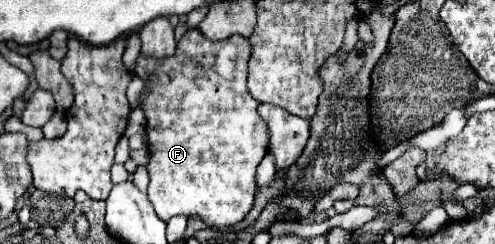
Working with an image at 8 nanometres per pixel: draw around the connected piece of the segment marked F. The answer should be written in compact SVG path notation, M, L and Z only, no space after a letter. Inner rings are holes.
M188 30L178 40L176 52L170 58L160 60L160 58L144 56L144 54L138 56L136 66L134 66L134 76L142 78L148 88L148 96L140 104L140 108L146 114L146 138L148 138L148 152L150 152L148 196L150 196L150 202L154 204L154 210L160 216L160 220L168 222L172 216L200 216L202 222L208 224L210 228L228 228L228 226L234 226L236 222L240 222L252 210L254 196L256 196L256 168L262 162L262 158L266 156L266 146L268 146L268 124L258 116L258 112L256 112L258 102L248 92L246 78L248 78L250 54L252 54L252 48L244 36L230 36L226 40L212 42L212 40L206 40L198 30Z

